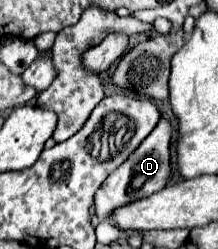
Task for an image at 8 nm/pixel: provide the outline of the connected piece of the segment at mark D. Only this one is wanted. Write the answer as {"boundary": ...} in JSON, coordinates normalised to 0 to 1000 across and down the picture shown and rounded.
{"boundary":[[[739,470],[720,510],[656,558],[656,574],[592,622],[592,639],[555,671],[537,671],[491,711],[491,727],[445,759],[436,823],[445,823],[454,880],[491,880],[518,839],[537,839],[573,815],[656,799],[665,783],[720,775],[766,743],[766,727],[784,711],[784,598],[775,598],[784,550],[794,550],[794,502],[757,470]]]}

